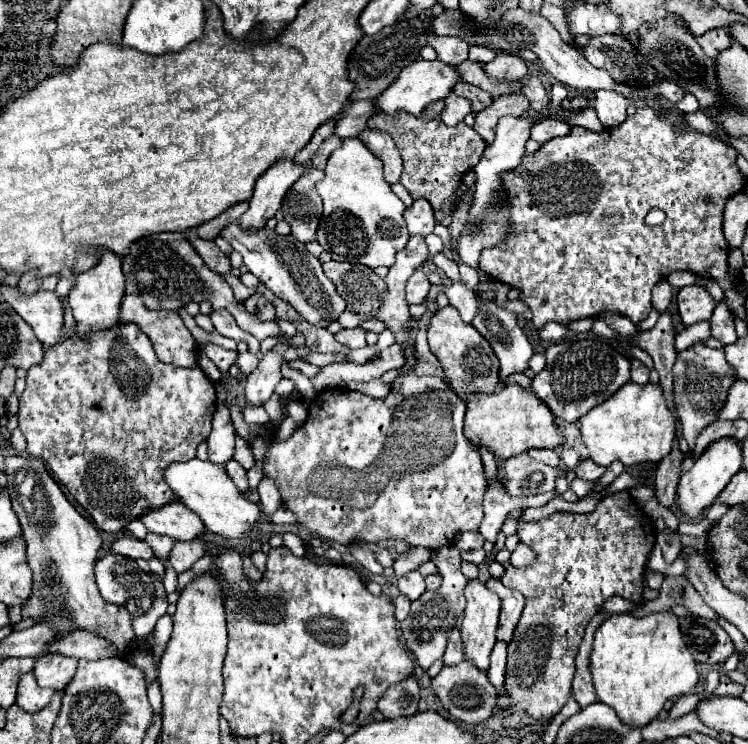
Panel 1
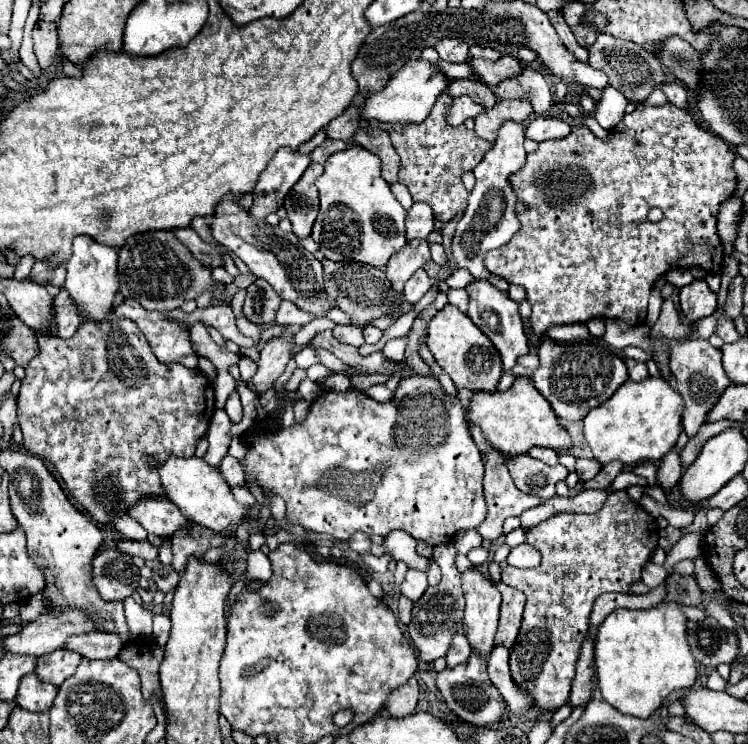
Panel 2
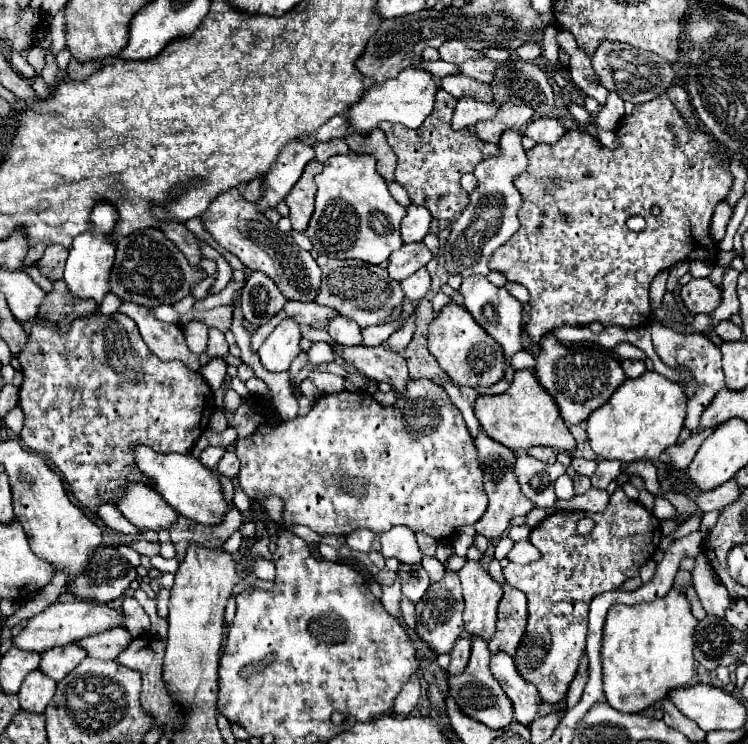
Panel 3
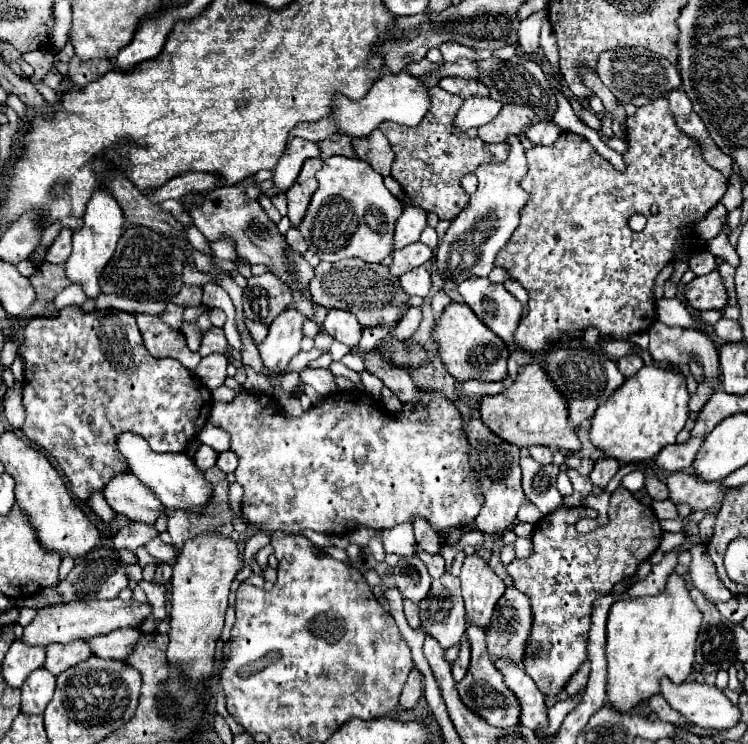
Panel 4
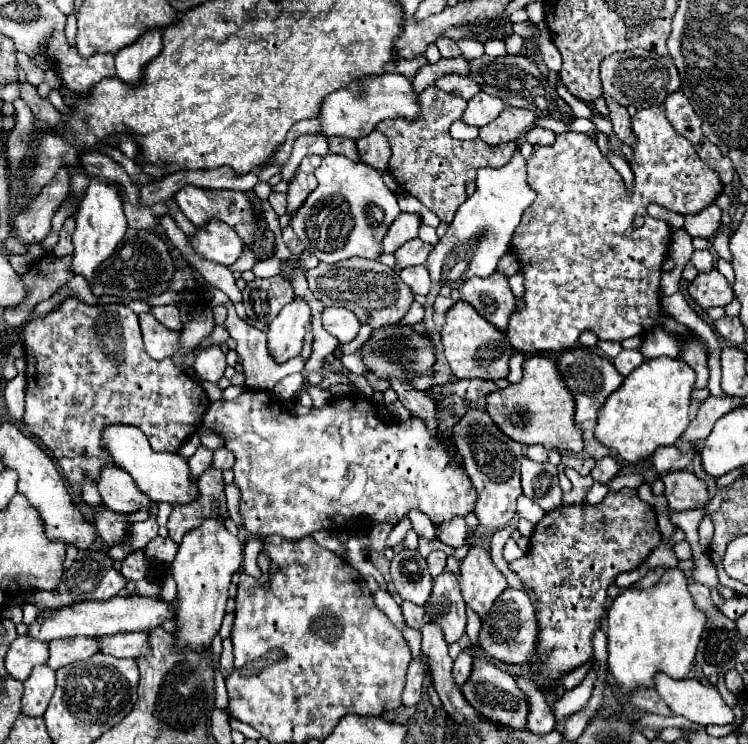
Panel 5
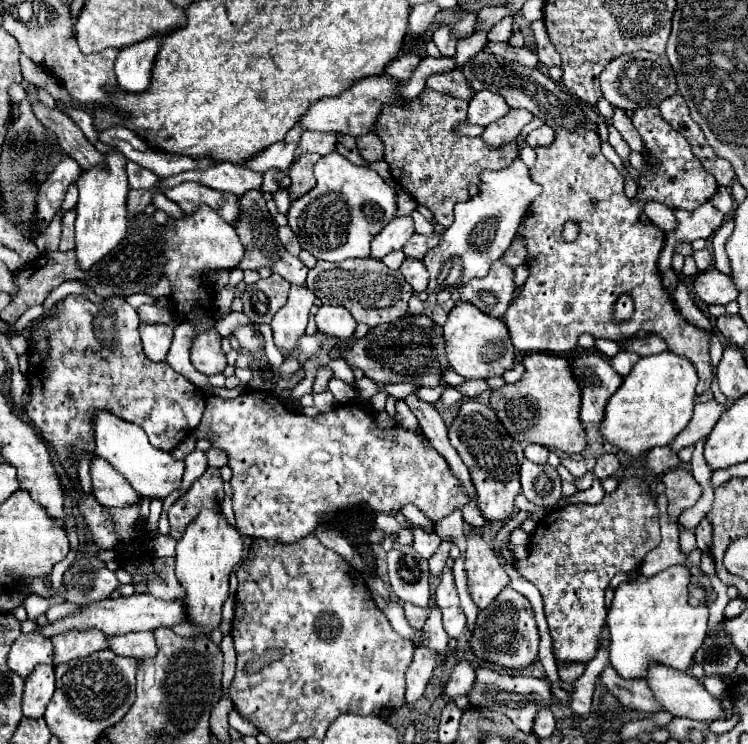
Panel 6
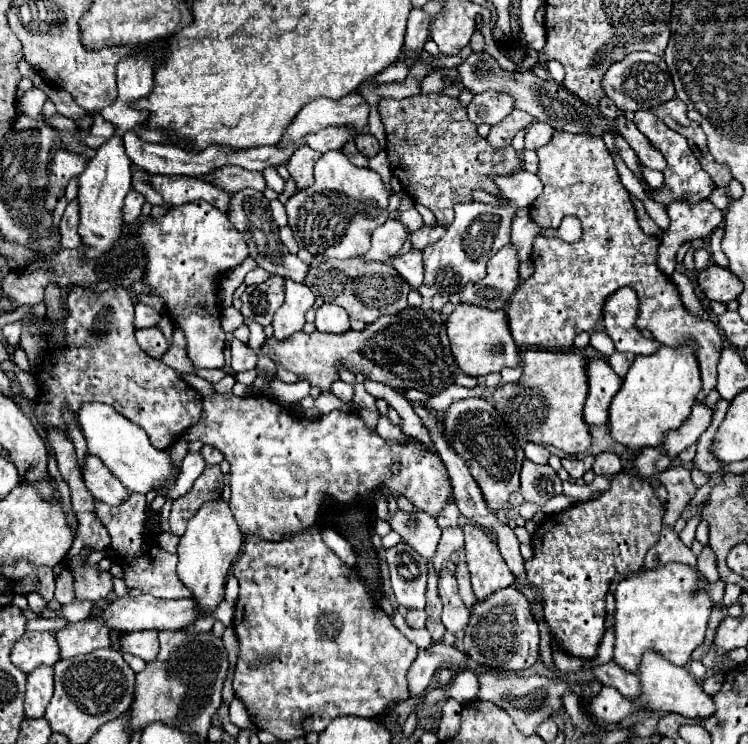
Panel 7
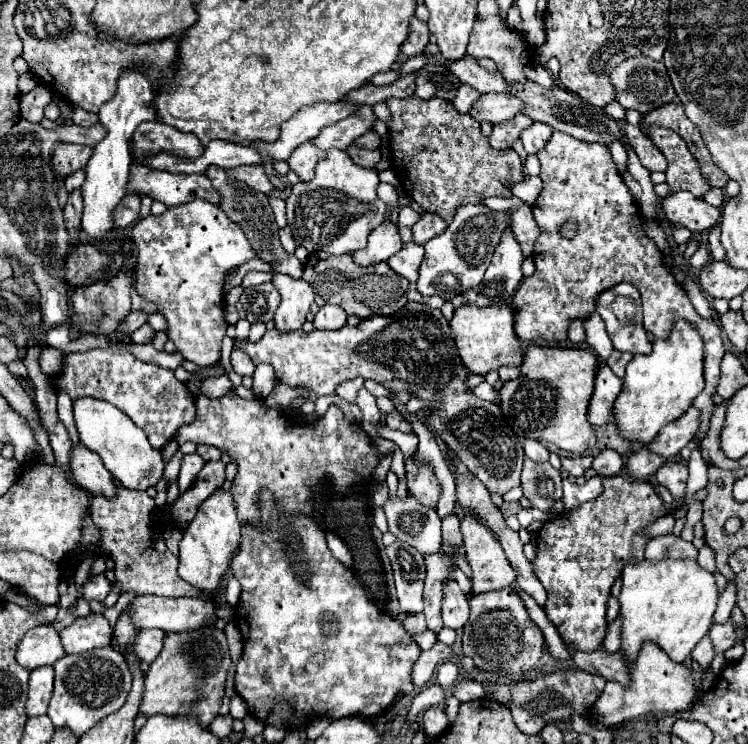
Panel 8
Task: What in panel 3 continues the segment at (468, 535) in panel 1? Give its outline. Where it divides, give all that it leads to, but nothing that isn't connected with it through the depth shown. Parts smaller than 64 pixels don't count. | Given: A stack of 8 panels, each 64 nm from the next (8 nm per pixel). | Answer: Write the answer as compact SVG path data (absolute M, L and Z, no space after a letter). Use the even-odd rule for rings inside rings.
M464 526L454 534L454 552L458 556L466 556L466 550L472 546L472 538L474 538L476 530L472 526Z

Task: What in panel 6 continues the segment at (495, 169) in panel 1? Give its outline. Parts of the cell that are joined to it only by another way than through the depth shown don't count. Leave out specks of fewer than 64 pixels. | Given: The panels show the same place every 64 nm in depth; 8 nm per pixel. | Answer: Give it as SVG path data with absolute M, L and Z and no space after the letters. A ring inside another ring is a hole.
M520 158L504 170L484 170L480 174L480 180L480 196L454 206L452 226L442 234L440 244L428 250L424 256L424 266L430 278L428 288L418 294L422 300L442 290L454 292L472 278L484 278L490 264L506 252L528 206L540 194L540 184L532 180L530 170Z

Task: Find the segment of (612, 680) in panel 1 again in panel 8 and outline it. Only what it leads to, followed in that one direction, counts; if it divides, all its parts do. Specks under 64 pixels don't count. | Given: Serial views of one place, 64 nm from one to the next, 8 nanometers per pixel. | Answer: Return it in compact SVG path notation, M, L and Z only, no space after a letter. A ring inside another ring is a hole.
M696 560L628 562L622 570L620 614L622 614L622 646L628 660L636 658L642 640L656 642L674 662L684 662L692 648L706 636L718 602L718 586L714 576Z

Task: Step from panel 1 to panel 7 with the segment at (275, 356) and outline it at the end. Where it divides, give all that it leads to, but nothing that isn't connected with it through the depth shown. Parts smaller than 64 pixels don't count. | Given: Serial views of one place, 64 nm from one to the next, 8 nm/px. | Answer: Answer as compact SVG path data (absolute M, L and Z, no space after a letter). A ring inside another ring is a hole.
M284 280L284 294L286 300L284 304L276 310L272 326L274 326L274 336L278 340L284 340L288 336L292 336L294 332L302 330L302 326L306 324L304 314L308 308L314 306L314 294L312 290L302 284L302 282L292 282L292 280Z

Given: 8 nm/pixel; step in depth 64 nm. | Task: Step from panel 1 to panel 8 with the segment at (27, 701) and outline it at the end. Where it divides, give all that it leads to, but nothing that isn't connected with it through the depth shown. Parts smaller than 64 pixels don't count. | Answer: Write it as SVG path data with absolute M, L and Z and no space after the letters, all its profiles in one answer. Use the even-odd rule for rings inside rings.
M40 666L30 672L30 692L28 692L28 702L26 702L28 716L46 714L46 708L52 696L52 682L54 682L52 666Z

